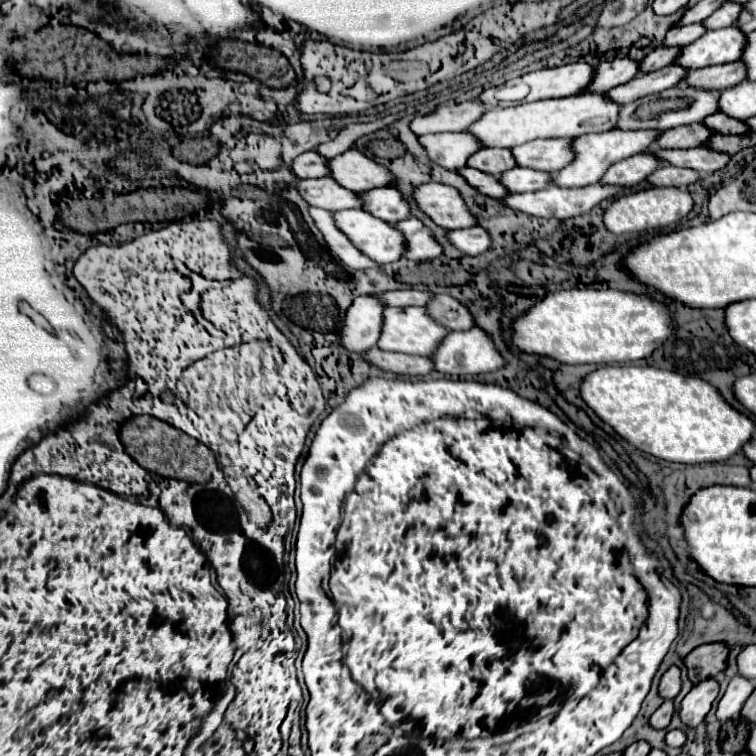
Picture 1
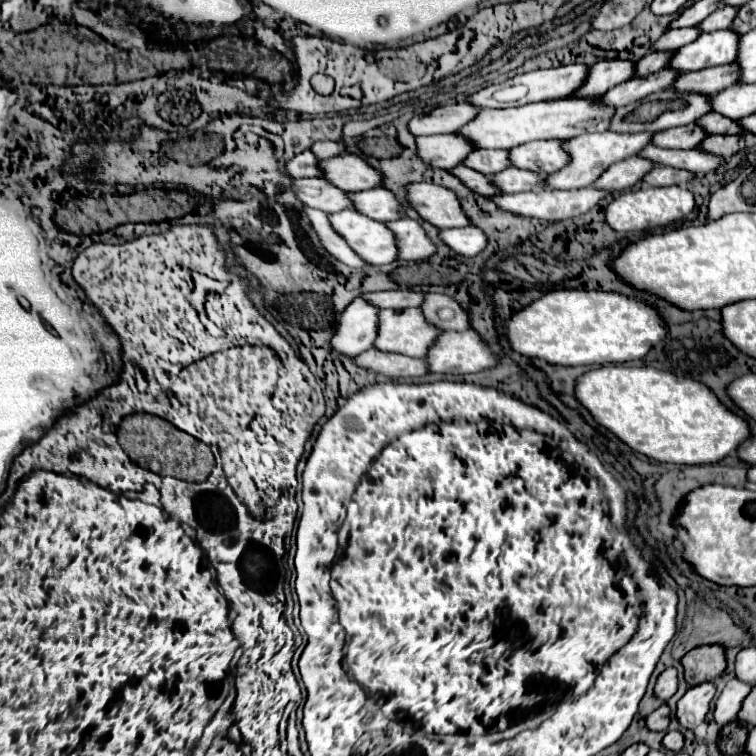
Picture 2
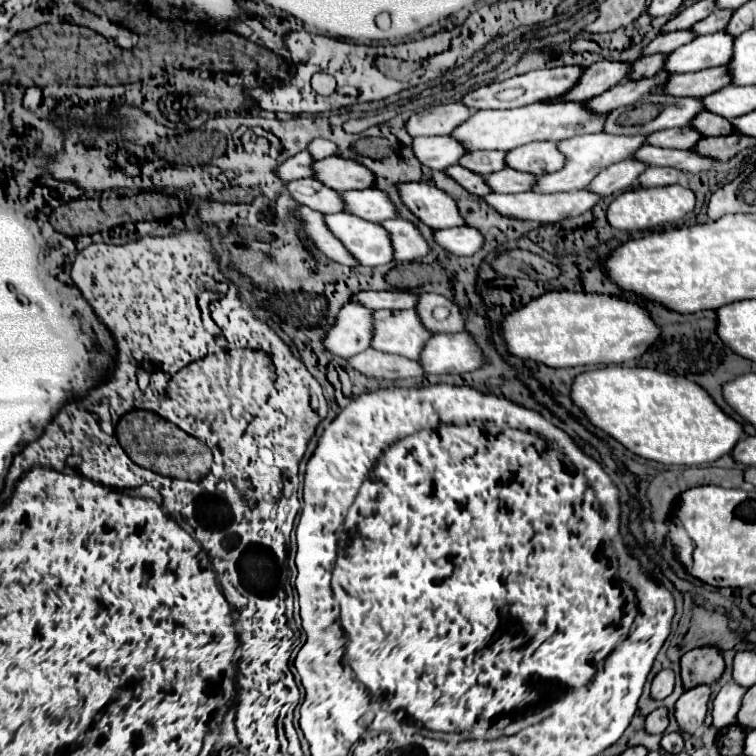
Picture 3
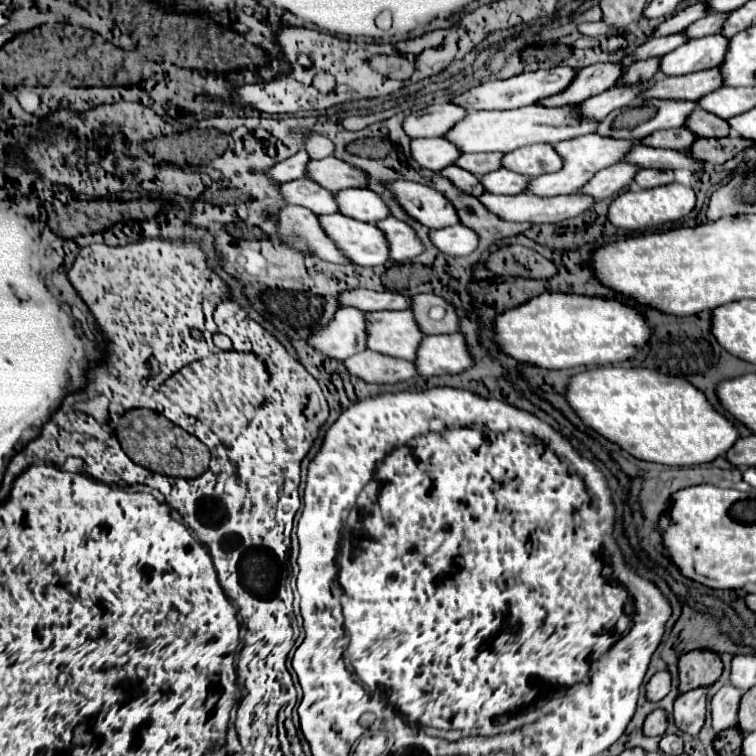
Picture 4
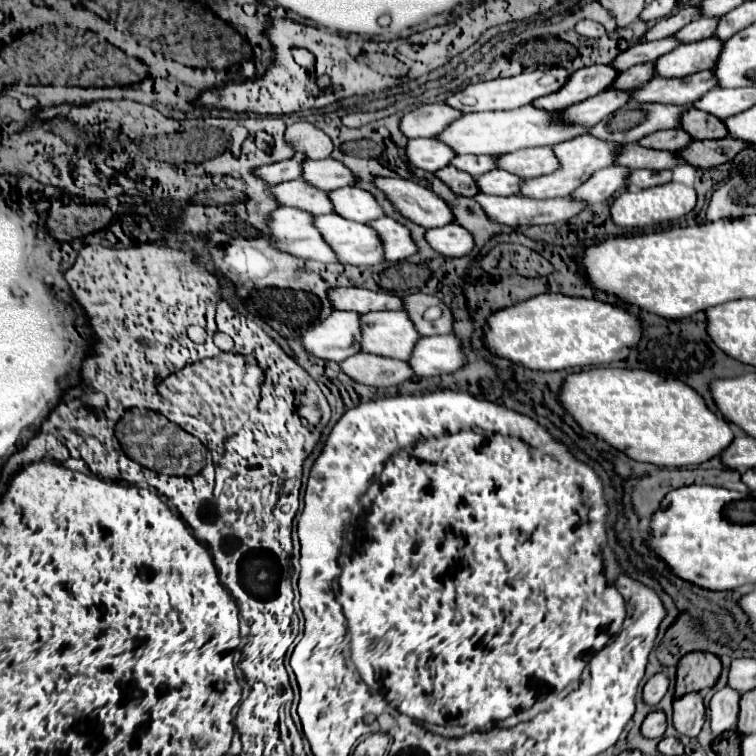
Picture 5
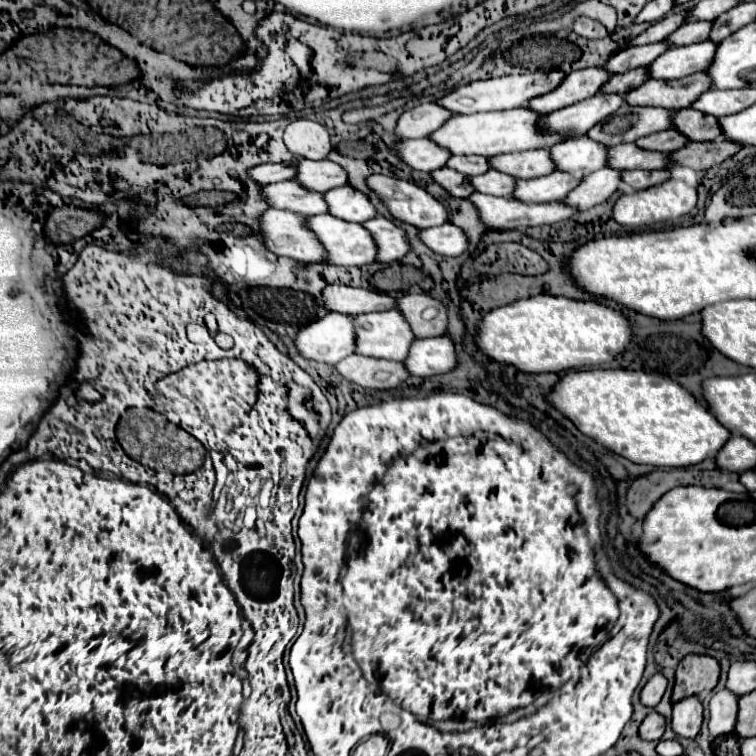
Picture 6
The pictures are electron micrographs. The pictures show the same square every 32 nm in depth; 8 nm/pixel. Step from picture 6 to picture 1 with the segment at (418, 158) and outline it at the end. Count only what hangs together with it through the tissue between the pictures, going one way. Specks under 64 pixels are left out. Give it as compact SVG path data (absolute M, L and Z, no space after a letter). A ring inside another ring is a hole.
M438 132L420 136L420 144L426 148L428 156L448 170L464 168L468 156L484 148L476 136L470 132Z

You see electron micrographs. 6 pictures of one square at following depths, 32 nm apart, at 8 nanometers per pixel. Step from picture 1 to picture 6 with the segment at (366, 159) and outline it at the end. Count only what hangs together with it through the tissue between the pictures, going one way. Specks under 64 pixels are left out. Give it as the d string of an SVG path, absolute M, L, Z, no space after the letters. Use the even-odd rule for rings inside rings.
M300 158L296 160L296 170L298 170L298 182L316 192L328 192L332 188L348 184L348 172L340 164L328 158L320 162Z

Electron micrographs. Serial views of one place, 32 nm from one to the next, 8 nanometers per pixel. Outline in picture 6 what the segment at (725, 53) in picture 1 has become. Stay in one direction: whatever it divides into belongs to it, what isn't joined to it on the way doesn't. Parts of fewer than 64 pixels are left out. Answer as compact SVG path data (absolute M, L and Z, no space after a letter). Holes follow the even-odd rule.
M704 40L690 46L674 46L664 52L650 64L650 76L658 80L674 80L684 78L694 72L702 72L712 64L712 56L716 54L716 42Z

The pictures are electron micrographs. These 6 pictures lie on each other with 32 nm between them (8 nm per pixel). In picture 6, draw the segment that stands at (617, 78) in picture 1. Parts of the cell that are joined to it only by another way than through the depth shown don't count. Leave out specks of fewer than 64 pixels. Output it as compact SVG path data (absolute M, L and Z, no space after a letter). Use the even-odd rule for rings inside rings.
M592 66L592 68L570 72L554 92L548 92L528 102L528 106L540 114L556 112L560 108L566 108L590 96L596 96L610 78L612 78L612 72L608 72L604 66Z

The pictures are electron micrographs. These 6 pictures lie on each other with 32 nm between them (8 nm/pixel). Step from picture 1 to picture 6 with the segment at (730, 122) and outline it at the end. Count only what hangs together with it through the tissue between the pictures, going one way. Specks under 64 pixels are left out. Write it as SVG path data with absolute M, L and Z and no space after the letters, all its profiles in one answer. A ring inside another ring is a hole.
M682 108L674 114L674 128L688 136L688 140L704 142L704 140L716 140L722 138L720 124L714 116L708 116L704 112L698 112L694 108Z

